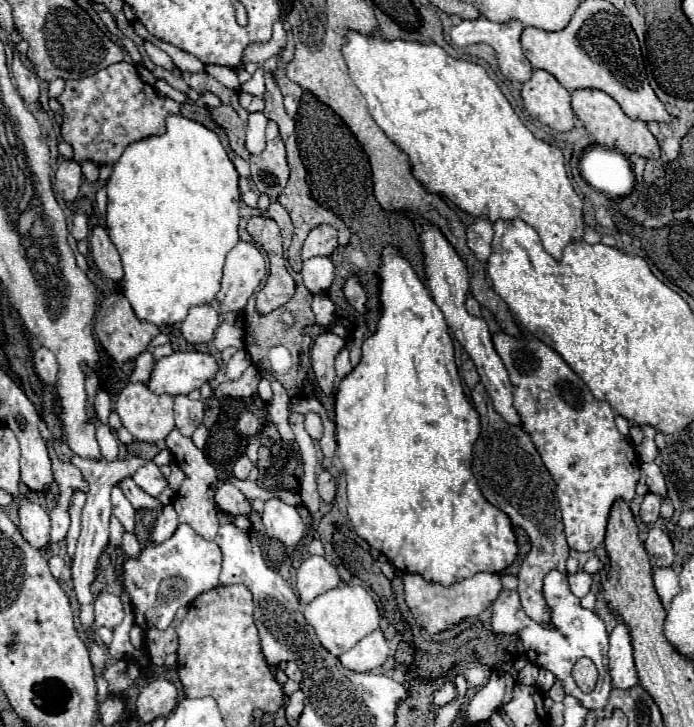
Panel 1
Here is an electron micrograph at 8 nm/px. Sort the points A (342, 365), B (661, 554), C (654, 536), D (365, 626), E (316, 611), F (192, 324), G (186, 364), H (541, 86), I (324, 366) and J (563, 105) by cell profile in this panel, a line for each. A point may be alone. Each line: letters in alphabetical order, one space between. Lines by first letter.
A
B C
D E
F
G
H J
I

